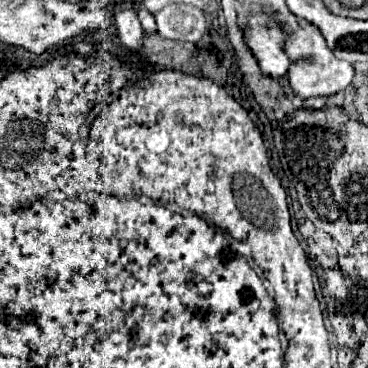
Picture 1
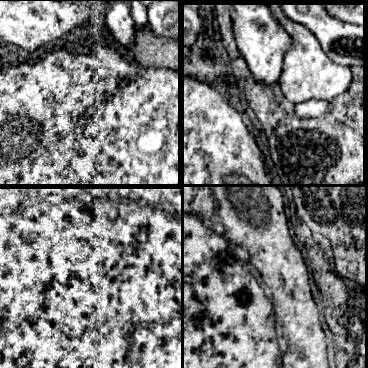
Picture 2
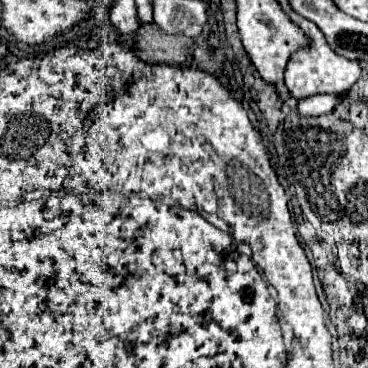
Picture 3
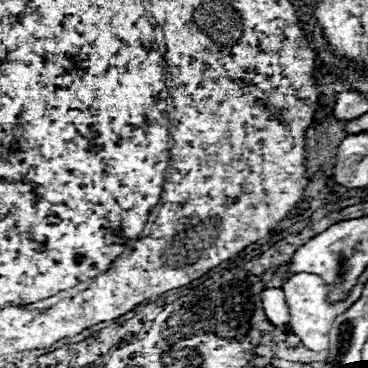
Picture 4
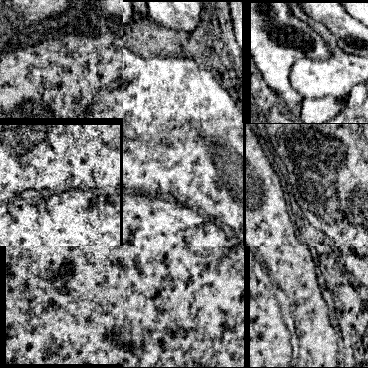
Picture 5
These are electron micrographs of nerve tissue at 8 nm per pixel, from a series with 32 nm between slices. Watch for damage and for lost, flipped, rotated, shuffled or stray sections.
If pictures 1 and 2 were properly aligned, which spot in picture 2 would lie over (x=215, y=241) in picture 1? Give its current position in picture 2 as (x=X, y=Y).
(x=211, y=243)

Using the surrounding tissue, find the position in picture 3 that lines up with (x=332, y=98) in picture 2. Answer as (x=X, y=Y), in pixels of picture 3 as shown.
(x=338, y=93)

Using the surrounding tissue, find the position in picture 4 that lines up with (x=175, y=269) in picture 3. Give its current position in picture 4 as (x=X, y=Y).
(x=98, y=184)

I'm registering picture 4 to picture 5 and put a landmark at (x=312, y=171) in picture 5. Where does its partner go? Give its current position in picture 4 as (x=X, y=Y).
(x=211, y=310)

